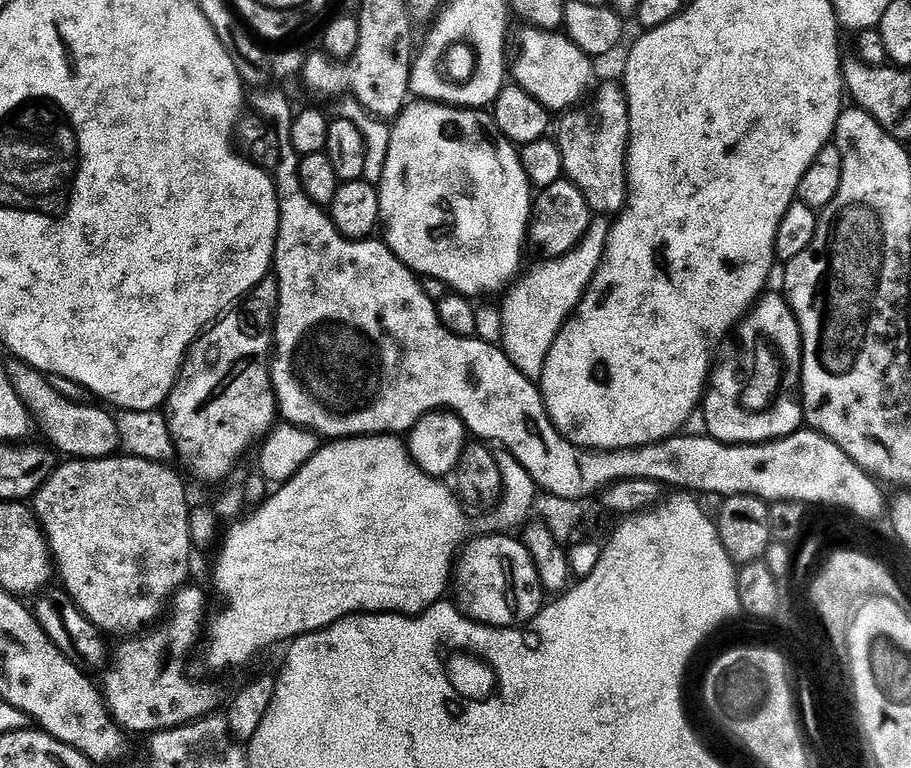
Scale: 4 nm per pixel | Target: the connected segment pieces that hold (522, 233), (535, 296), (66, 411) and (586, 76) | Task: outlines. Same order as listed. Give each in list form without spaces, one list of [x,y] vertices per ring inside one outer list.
[[[416,100],[409,103],[399,116],[395,117],[391,125],[392,137],[389,140],[389,150],[385,156],[385,169],[382,170],[382,178],[378,185],[380,194],[380,222],[382,225],[383,243],[387,244],[391,252],[401,260],[413,272],[421,277],[433,276],[440,279],[453,293],[469,298],[477,298],[483,292],[496,292],[503,284],[505,286],[513,283],[516,271],[520,268],[520,250],[526,246],[526,235],[528,232],[528,217],[532,214],[532,201],[534,189],[528,183],[528,175],[520,165],[519,151],[512,150],[508,160],[500,160],[496,148],[484,136],[460,136],[455,128],[455,120],[450,117],[451,109],[447,105],[430,100]]]
[[[593,217],[591,226],[579,244],[557,259],[543,261],[542,266],[534,269],[508,290],[508,296],[502,306],[501,347],[510,358],[510,362],[531,380],[538,380],[545,368],[545,358],[549,354],[554,338],[561,326],[575,312],[577,305],[593,280],[597,266],[604,256],[606,231],[610,226],[607,217]]]
[[[8,358],[8,361],[3,361],[2,367],[8,372],[8,378],[18,398],[28,409],[29,416],[52,439],[51,447],[57,453],[81,460],[103,460],[117,451],[120,435],[113,413],[103,412],[100,406],[82,406],[78,402],[70,402],[70,398],[62,398],[55,383],[45,373],[31,368],[22,360]]]
[[[524,26],[516,36],[516,65],[511,65],[510,76],[549,113],[560,114],[580,102],[580,95],[592,80],[592,64],[590,57],[563,31]]]

